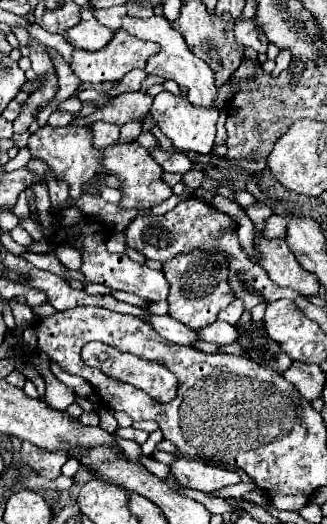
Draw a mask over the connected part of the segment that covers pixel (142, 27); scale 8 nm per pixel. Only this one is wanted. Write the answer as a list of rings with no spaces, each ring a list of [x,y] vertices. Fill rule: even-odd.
[[[124,17],[122,19],[122,27],[128,29],[128,33],[136,35],[138,39],[144,41],[154,41],[158,43],[162,49],[158,55],[150,57],[146,63],[146,73],[148,75],[158,75],[164,79],[172,79],[178,85],[186,87],[188,93],[188,101],[196,107],[204,107],[204,109],[220,109],[216,107],[216,97],[218,97],[218,87],[214,85],[214,73],[212,69],[208,69],[208,65],[204,65],[204,61],[200,61],[196,55],[192,55],[192,51],[186,47],[184,39],[180,37],[180,33],[176,33],[172,29],[172,25],[164,19],[164,17],[150,17],[150,19],[132,19],[132,17]]]

